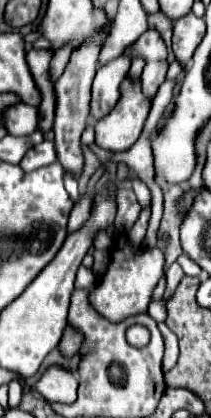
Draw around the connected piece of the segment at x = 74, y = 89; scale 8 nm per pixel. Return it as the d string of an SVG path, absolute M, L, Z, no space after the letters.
M93 35L91 39L87 39L87 43L83 43L83 47L77 47L71 53L71 59L63 71L63 75L57 79L55 83L55 93L57 93L57 111L55 111L55 125L53 125L53 133L55 133L55 149L57 149L57 157L59 163L65 167L67 173L71 173L75 179L81 177L83 173L83 165L85 165L85 157L83 157L83 149L81 149L81 133L85 131L85 125L89 121L89 103L91 103L91 83L97 71L97 57L101 51L99 41L103 41L103 37Z

